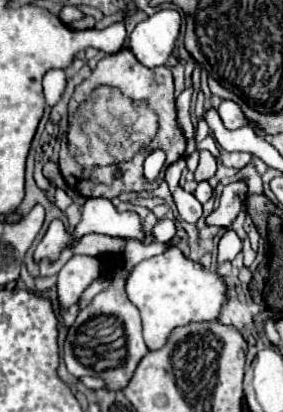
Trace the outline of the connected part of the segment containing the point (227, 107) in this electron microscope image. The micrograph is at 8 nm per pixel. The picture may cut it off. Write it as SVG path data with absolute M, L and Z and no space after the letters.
M230 100L222 102L220 108L218 108L218 114L220 114L220 118L222 118L222 122L224 122L224 126L228 130L236 130L240 126L252 126L256 130L256 134L260 134L260 136L264 134L260 128L256 128L252 122L248 122L244 118L244 114L242 114L242 110L240 110L240 106L236 102L230 102Z

